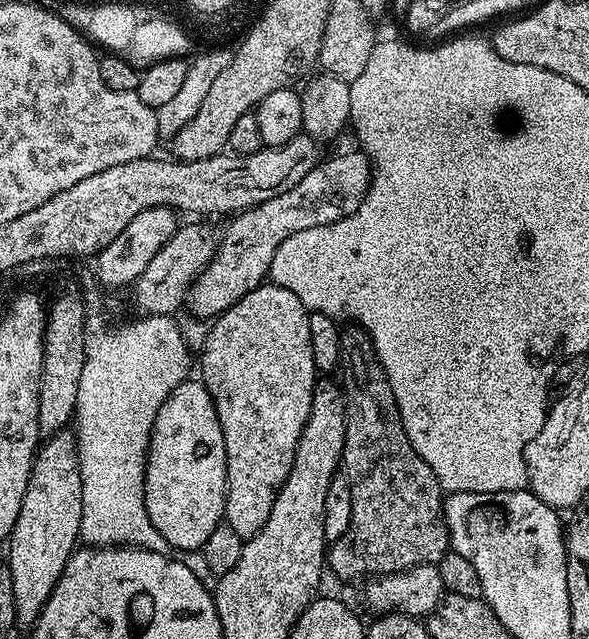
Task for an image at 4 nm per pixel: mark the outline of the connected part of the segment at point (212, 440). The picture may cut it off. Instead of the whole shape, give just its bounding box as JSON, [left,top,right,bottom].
[144,378,226,552]

